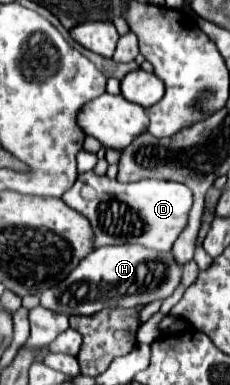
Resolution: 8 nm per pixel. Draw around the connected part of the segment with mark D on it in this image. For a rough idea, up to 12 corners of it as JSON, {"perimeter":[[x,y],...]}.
{"perimeter":[[79,173],[63,201],[95,247],[171,251],[193,193],[175,181]]}

